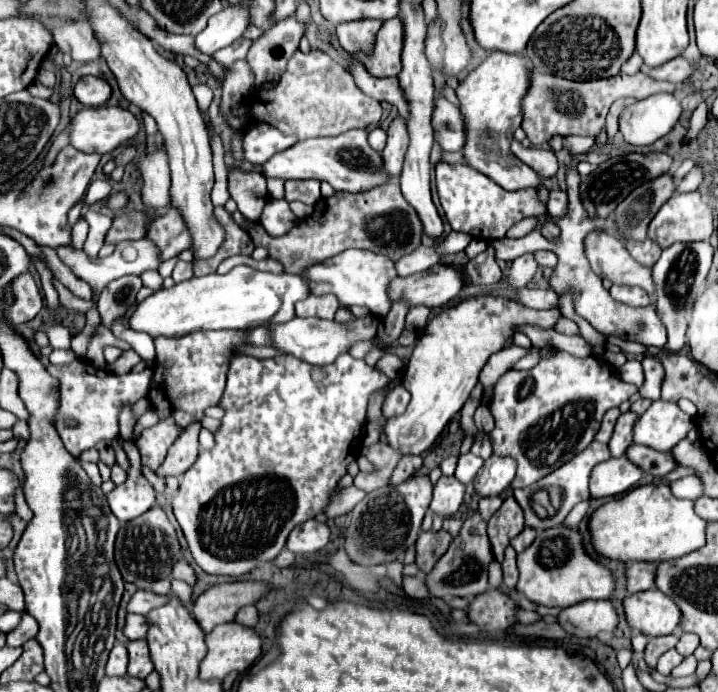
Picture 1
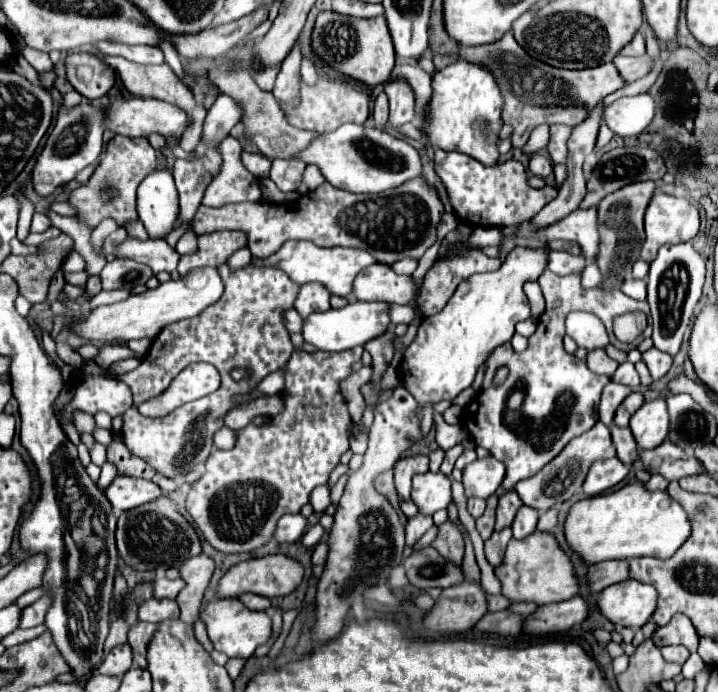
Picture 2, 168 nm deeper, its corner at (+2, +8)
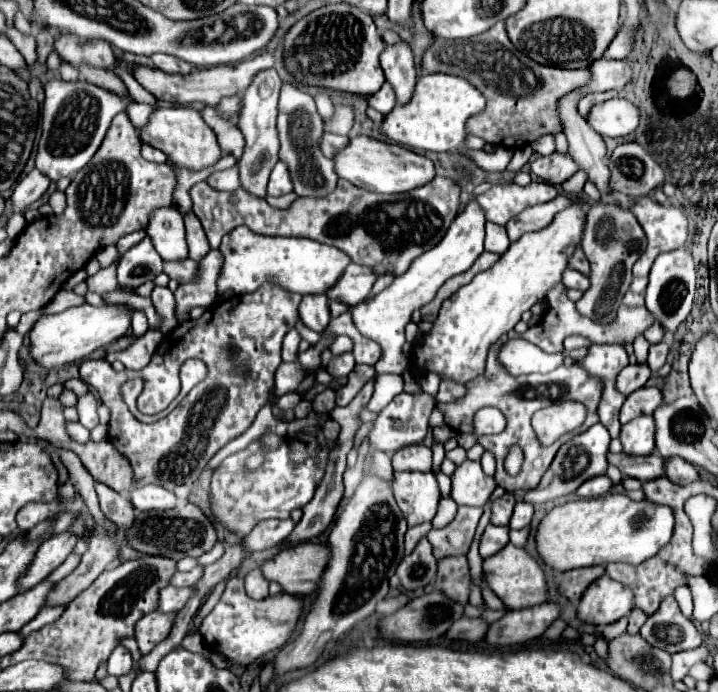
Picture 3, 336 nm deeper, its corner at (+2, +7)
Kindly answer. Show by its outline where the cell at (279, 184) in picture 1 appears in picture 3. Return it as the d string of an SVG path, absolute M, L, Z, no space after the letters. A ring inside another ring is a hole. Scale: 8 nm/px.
M204 106L200 110L200 116L210 124L210 128L218 134L218 142L222 146L222 150L226 154L232 154L236 158L242 156L242 150L244 150L244 136L242 132L238 130L238 126L234 126L232 122L226 122L224 118L220 118L216 114L216 110L212 106Z

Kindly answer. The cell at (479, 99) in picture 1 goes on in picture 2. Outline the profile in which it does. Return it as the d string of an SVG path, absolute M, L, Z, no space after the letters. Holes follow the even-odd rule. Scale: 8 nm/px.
M462 59L440 69L432 77L432 87L434 95L428 105L430 119L426 123L428 143L444 151L458 151L470 155L472 159L490 167L498 165L504 101L502 91L498 89L498 81L494 81L494 75L484 65Z

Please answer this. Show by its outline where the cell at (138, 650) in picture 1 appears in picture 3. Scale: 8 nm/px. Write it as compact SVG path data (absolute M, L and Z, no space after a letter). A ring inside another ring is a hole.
M154 610L140 618L136 624L136 642L142 654L148 654L158 642L162 642L170 634L170 626L174 624L174 614L162 614Z

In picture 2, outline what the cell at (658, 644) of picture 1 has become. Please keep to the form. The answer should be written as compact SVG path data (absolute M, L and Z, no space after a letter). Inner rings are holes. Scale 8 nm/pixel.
M648 621L644 627L640 627L638 631L636 631L636 637L634 637L634 645L640 645L644 639L650 639L652 635L654 635L654 629L656 629L658 625L654 625L652 621Z

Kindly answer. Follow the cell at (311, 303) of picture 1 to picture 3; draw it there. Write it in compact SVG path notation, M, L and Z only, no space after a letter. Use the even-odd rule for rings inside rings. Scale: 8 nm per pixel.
M308 294L302 298L298 314L302 322L312 328L314 332L322 334L330 322L330 310L328 310L328 298L326 294Z

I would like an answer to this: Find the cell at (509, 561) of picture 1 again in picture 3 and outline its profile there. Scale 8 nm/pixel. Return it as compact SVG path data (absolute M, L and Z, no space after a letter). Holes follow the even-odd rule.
M488 524L480 538L480 556L488 558L488 556L500 552L506 544L508 544L508 526Z

